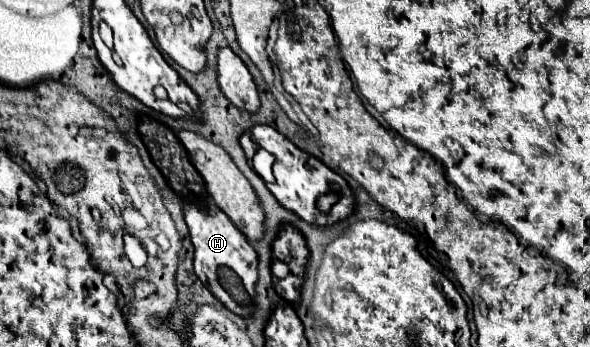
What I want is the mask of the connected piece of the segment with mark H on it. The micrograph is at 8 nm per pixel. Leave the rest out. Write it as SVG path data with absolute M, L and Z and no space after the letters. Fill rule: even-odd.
M184 200L184 218L186 218L188 230L190 230L190 240L192 240L194 250L196 250L194 252L194 270L196 270L196 276L234 314L248 316L250 310L244 308L244 306L240 306L236 300L232 300L232 296L220 286L216 270L218 270L218 266L230 266L242 278L244 288L248 290L248 294L254 296L254 284L256 284L256 278L258 278L258 272L256 272L258 254L256 254L256 250L248 244L246 236L232 224L232 220L214 202L210 202L210 214L204 214L200 206L188 204L188 200Z

